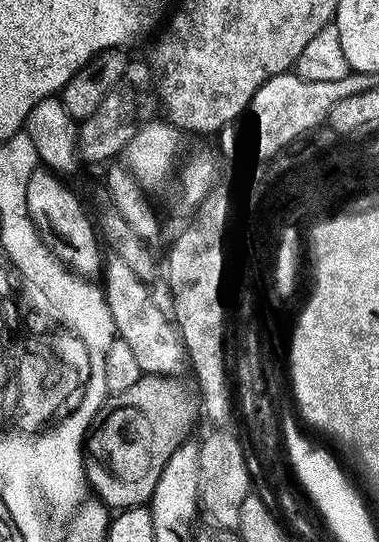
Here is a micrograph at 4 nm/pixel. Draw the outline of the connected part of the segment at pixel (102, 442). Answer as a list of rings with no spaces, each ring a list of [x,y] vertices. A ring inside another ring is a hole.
[[[142,375],[124,392],[111,394],[96,413],[84,444],[86,483],[107,507],[149,504],[164,465],[191,438],[194,403],[185,385],[176,380],[169,375]]]

